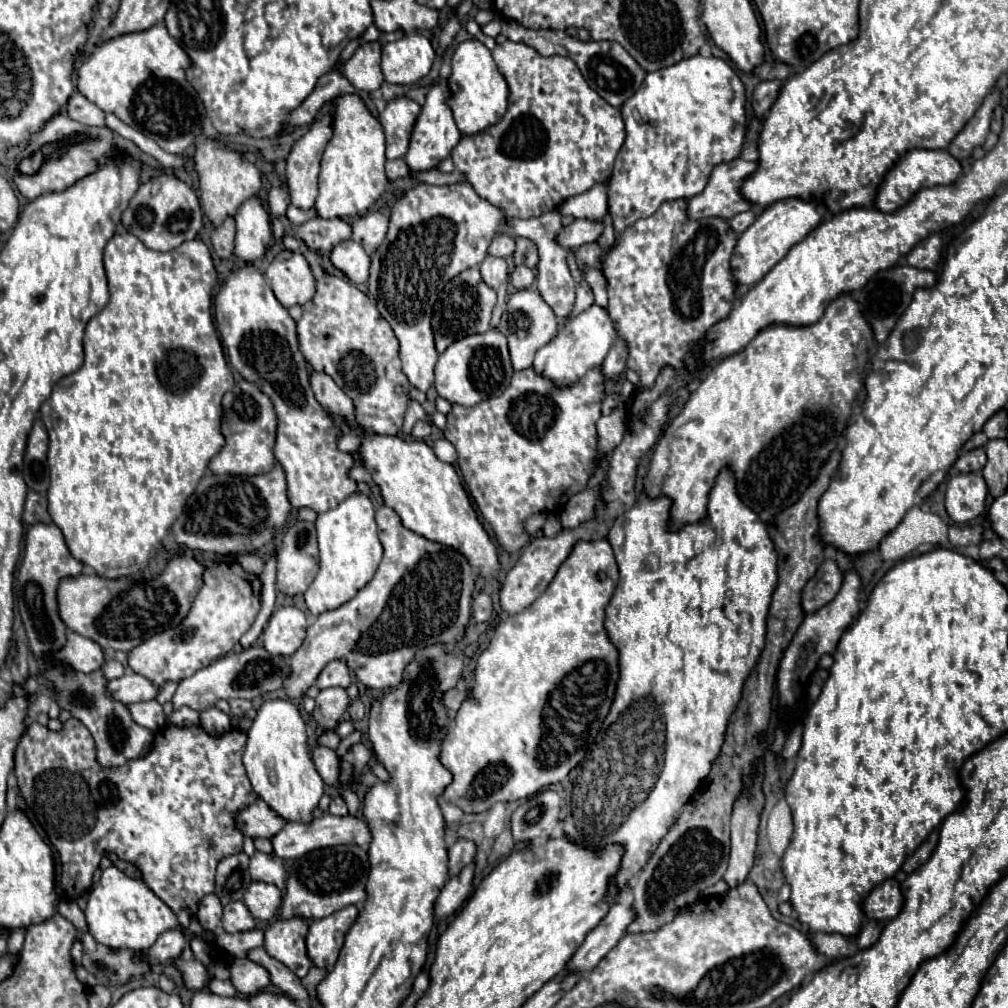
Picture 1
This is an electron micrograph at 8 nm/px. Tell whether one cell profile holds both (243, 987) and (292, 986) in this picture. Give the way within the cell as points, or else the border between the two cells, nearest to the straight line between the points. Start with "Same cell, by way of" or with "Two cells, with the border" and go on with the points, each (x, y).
Two cells, with the border (247, 958), (259, 963), (268, 970), (271, 985)

